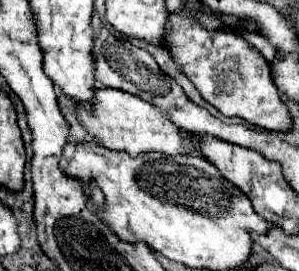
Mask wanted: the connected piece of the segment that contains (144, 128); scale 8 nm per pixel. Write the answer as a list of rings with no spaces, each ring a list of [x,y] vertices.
[[[100,86],[96,90],[94,100],[90,100],[88,104],[78,104],[78,116],[82,124],[88,128],[88,132],[94,134],[102,142],[102,146],[110,150],[128,152],[130,156],[138,156],[142,152],[162,152],[166,156],[186,154],[186,156],[204,158],[198,140],[194,140],[184,130],[180,130],[170,120],[170,114],[166,110],[156,108],[154,104],[148,104],[146,100],[132,96],[124,90]]]

